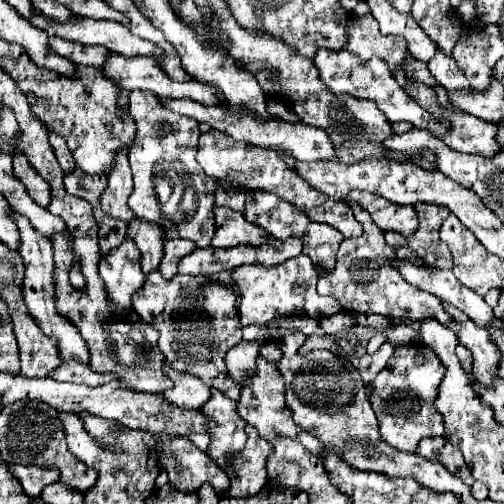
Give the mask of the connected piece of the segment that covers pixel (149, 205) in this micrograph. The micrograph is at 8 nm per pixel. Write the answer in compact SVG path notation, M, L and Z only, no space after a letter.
M142 91L130 93L130 115L136 123L136 139L128 153L134 175L134 191L128 197L132 213L164 225L166 239L186 237L198 247L208 247L214 233L212 205L216 187L196 161L198 123L166 109L154 93Z

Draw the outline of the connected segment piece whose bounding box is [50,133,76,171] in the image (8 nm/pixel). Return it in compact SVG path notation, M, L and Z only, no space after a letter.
M50 133L50 145L52 145L54 153L56 153L56 159L58 159L60 167L62 167L64 171L72 171L72 169L76 167L76 163L72 161L72 153L70 153L66 141L64 141L60 135L52 135L52 133Z

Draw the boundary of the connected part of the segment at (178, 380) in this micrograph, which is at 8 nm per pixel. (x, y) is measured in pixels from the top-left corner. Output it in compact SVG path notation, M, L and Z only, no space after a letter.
M168 363L164 365L162 369L170 381L174 383L172 389L164 391L164 397L182 407L182 409L202 409L202 405L208 401L210 397L210 389L208 385L204 385L200 379L196 379L194 375L190 373L180 373L180 371L174 371Z

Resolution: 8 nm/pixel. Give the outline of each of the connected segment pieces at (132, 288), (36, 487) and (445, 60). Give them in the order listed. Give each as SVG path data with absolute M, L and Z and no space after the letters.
M124 239L116 249L100 257L100 277L104 281L108 299L124 309L132 307L130 297L146 281L140 267L140 249L132 239Z
M14 463L8 467L30 497L38 497L48 483L56 483L60 479L58 469L46 469L36 465L14 465Z
M436 49L436 55L428 61L430 73L436 77L436 81L446 89L446 91L456 91L456 89L468 89L468 81L464 75L460 75L460 69L454 61L452 55L446 55L444 49Z

